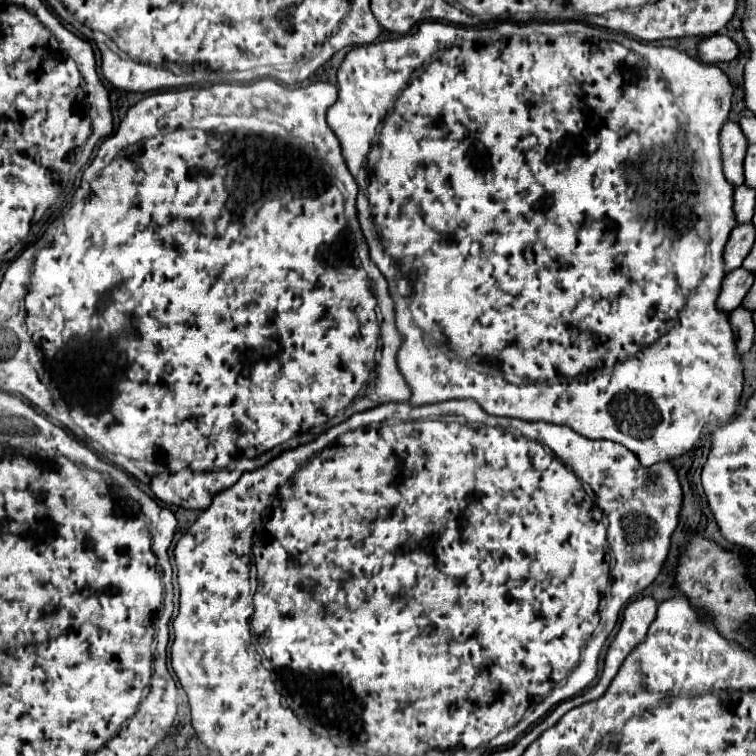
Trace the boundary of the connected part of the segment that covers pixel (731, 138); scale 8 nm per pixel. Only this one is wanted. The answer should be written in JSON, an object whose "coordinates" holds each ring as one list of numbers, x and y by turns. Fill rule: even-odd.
{"coordinates":[[727,122,721,130,721,152,723,152,723,172,729,182,735,186,745,182,743,174,743,158,747,152,747,138,741,132,739,124]]}

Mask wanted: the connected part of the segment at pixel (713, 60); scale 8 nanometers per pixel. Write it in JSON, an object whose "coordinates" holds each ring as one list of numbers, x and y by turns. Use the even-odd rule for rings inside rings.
{"coordinates":[[709,36,703,38,699,44,699,58,707,64,717,64,717,62,731,62,739,56,739,46,727,38,727,36]]}

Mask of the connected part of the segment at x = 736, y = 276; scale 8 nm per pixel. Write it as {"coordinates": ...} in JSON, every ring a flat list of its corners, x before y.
{"coordinates":[[735,268,725,276,725,286,721,288,717,306,719,310,725,312,733,312,745,298,745,294,749,292,749,288,755,282,755,272,745,270,745,268]]}

